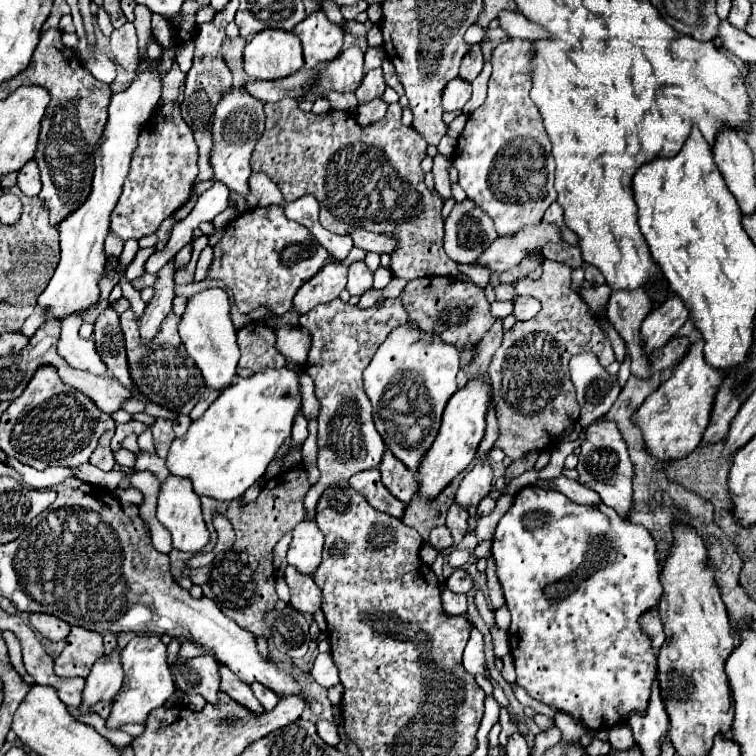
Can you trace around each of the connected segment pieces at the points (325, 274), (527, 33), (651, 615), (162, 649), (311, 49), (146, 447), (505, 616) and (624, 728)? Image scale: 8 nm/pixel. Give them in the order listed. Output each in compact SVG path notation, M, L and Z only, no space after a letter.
M326 263L300 291L294 295L294 305L300 313L308 313L320 303L328 303L336 299L346 289L346 273L348 269L338 263Z
M502 9L498 13L498 21L500 21L500 29L506 31L508 37L518 37L518 39L542 39L544 37L544 29L530 23L520 11L510 11L510 9Z
M656 609L644 611L644 615L640 617L640 627L642 627L642 631L650 637L652 647L658 651L658 649L662 647L664 639L666 639L664 629L662 629L662 621L660 621L660 617L658 617L658 611L656 611Z
M136 635L120 653L124 669L124 685L112 703L112 711L106 719L106 729L120 729L126 723L146 723L148 713L154 707L162 707L174 693L176 685L166 661L166 645L158 635Z
M324 11L310 13L302 23L292 29L302 41L304 65L314 69L318 63L326 63L340 55L344 45L344 29L332 23Z
M144 431L140 437L138 437L138 443L140 443L140 449L150 453L150 455L156 455L156 447L154 447L154 441L152 441L152 431Z
M502 605L500 609L496 609L496 611L494 611L494 619L496 619L496 623L498 623L498 627L500 627L502 631L508 631L510 611L508 611L508 607L506 607L506 605Z
M620 723L618 727L610 727L608 729L608 741L612 743L614 749L628 749L634 745L634 737L632 737L632 729L626 723Z

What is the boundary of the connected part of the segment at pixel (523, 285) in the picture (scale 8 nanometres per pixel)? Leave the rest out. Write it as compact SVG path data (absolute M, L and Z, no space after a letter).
M546 259L540 279L520 279L516 283L516 293L518 289L526 289L530 297L542 301L542 309L536 317L520 321L504 333L504 341L488 367L500 427L494 449L502 449L512 461L534 451L552 449L558 437L578 421L580 405L576 403L576 389L568 379L572 355L594 353L602 367L616 361L610 341L596 323L590 307L570 289L570 271L566 263Z

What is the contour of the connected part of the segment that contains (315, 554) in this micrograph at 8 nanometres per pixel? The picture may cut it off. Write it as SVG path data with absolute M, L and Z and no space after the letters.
M302 521L292 531L288 563L298 567L300 573L314 573L320 565L324 535L314 521Z

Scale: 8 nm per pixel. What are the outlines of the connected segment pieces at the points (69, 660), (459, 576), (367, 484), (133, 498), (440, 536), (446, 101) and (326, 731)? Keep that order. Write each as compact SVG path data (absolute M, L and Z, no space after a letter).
M72 627L70 635L66 637L64 651L54 661L56 675L88 677L94 661L104 655L102 641L104 641L104 635L96 631L84 631L82 627Z
M456 569L448 579L446 585L450 591L454 593L468 593L468 589L472 587L472 577L464 571L464 569Z
M378 469L356 473L350 479L350 487L354 491L360 491L360 495L364 495L368 499L368 503L372 503L372 507L376 507L378 511L394 515L394 517L402 517L402 511L406 505L402 501L398 501L392 493L386 491L386 487L380 483Z
M128 487L126 491L124 489L116 489L114 493L116 493L116 497L122 503L136 503L136 505L142 505L144 503L144 497L142 497L142 493L136 487Z
M434 527L428 541L426 541L432 549L436 551L444 551L452 545L452 537L450 537L450 531L446 527Z
M456 77L442 91L442 109L444 111L458 111L458 109L462 109L468 103L470 95L472 95L470 83L460 79L460 77Z
M320 719L320 721L316 723L316 727L318 727L318 735L320 735L320 739L326 741L328 745L336 745L336 743L340 741L340 737L338 737L338 725L336 725L334 721Z

